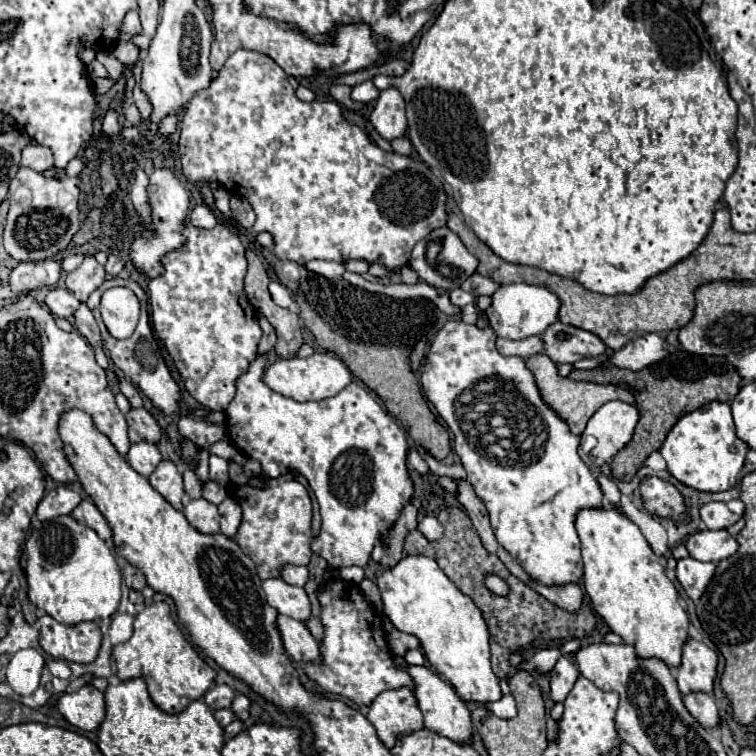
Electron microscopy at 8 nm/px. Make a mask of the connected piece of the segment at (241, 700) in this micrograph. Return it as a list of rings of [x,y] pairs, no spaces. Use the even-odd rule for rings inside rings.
[[[237,695],[237,697],[233,699],[231,709],[233,709],[233,713],[235,713],[237,719],[247,721],[247,719],[249,719],[249,697],[247,697],[247,695]]]

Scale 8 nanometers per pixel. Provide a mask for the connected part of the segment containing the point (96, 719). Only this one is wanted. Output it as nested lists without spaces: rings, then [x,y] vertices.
[[[83,685],[75,693],[65,693],[57,707],[59,713],[81,731],[95,731],[105,717],[103,693],[93,685]]]

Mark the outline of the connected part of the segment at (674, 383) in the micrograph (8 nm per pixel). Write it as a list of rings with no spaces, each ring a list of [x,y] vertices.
[[[677,353],[667,357],[663,363],[653,365],[653,367],[645,367],[641,371],[629,371],[629,369],[617,369],[617,367],[605,367],[605,369],[577,369],[569,373],[571,379],[577,381],[593,381],[593,383],[615,383],[621,385],[625,389],[629,389],[635,395],[635,405],[641,413],[641,419],[635,427],[635,435],[629,441],[629,445],[625,445],[625,449],[621,449],[613,461],[611,461],[611,471],[615,479],[621,481],[631,481],[635,477],[635,473],[641,469],[643,461],[653,453],[659,451],[659,447],[663,445],[667,433],[671,431],[671,427],[689,411],[693,409],[701,409],[703,405],[711,403],[711,401],[721,401],[721,403],[731,403],[733,397],[737,395],[737,391],[741,389],[741,375],[737,373],[737,369],[723,361],[721,357],[697,357],[691,353]]]

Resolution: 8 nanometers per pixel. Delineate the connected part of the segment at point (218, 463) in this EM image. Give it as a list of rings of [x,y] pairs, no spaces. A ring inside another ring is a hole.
[[[211,455],[209,457],[209,475],[211,475],[211,481],[219,483],[221,487],[225,487],[229,483],[229,475],[227,475],[227,461],[217,457],[217,455]]]

